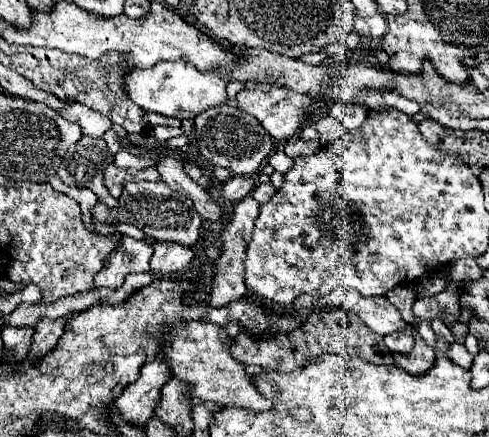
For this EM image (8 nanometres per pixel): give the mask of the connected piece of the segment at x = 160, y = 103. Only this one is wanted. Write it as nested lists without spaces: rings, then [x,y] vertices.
[[[177,60],[177,62],[159,62],[147,70],[129,68],[127,74],[123,76],[123,92],[131,102],[141,106],[143,110],[151,110],[173,118],[195,118],[203,110],[223,104],[227,100],[225,94],[227,82],[229,80],[219,72],[199,72],[191,64]]]

